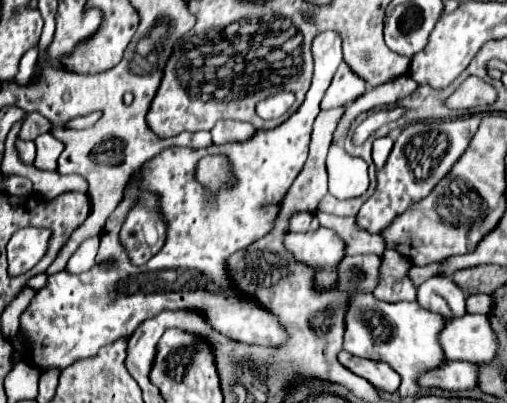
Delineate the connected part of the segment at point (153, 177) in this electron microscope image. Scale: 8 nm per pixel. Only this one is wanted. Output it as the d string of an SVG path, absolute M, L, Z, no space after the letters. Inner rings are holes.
M333 31L318 34L312 44L312 56L314 78L306 100L288 120L278 124L278 128L262 128L256 130L250 140L222 146L212 144L204 150L168 148L142 166L140 180L126 190L126 196L106 220L100 234L96 266L84 274L68 274L62 270L48 276L48 284L38 290L22 314L20 330L32 340L32 362L40 370L48 366L66 368L80 358L90 358L102 346L118 338L130 338L144 320L164 310L198 312L210 328L242 344L278 346L286 340L286 330L278 324L278 316L266 312L258 300L250 300L250 296L238 292L228 272L228 258L274 228L280 204L308 158L312 124L320 112L320 100L342 62L340 36ZM206 154L226 154L238 178L238 184L230 190L222 190L216 200L210 200L194 180L194 166ZM140 190L160 196L160 206L168 222L168 238L164 248L150 258L148 264L134 266L120 244L118 230ZM108 258L116 260L116 266L110 270L102 268L102 262Z

